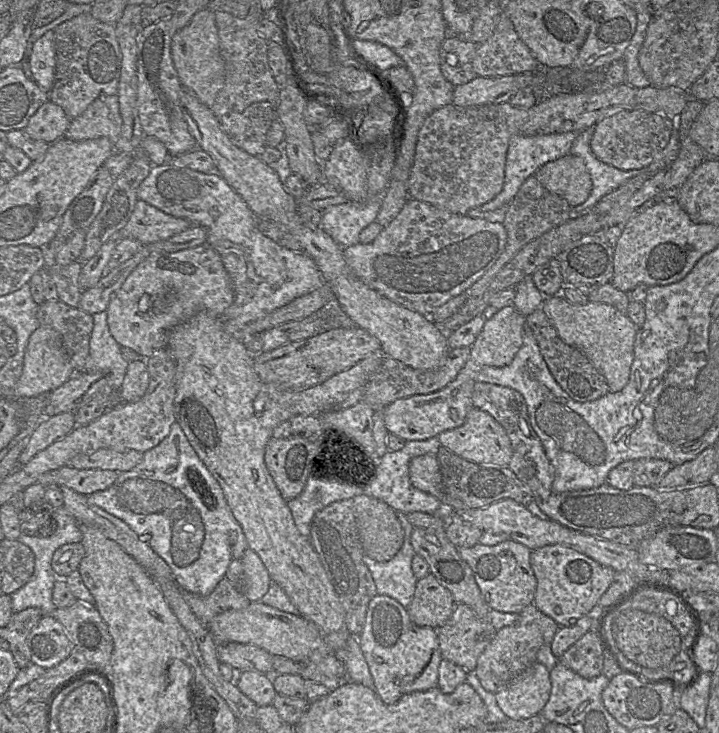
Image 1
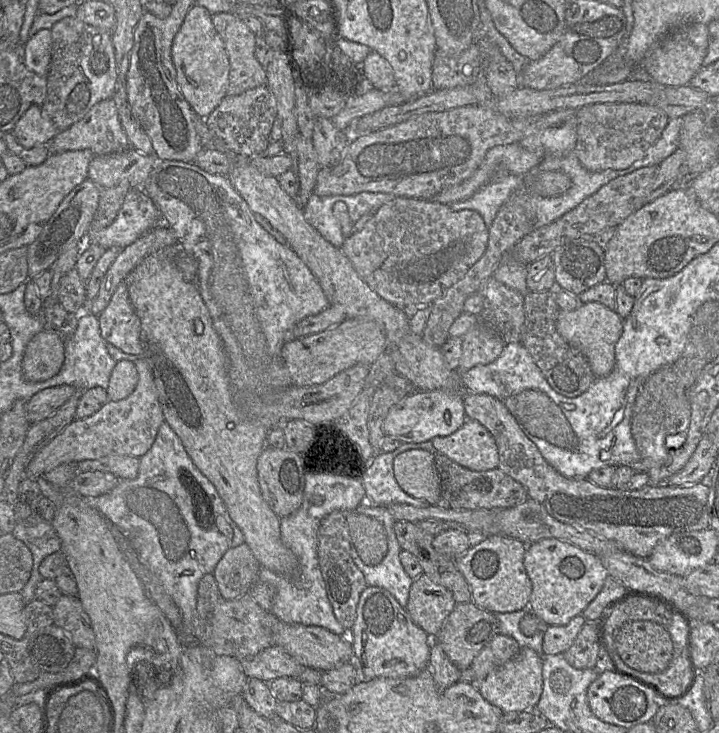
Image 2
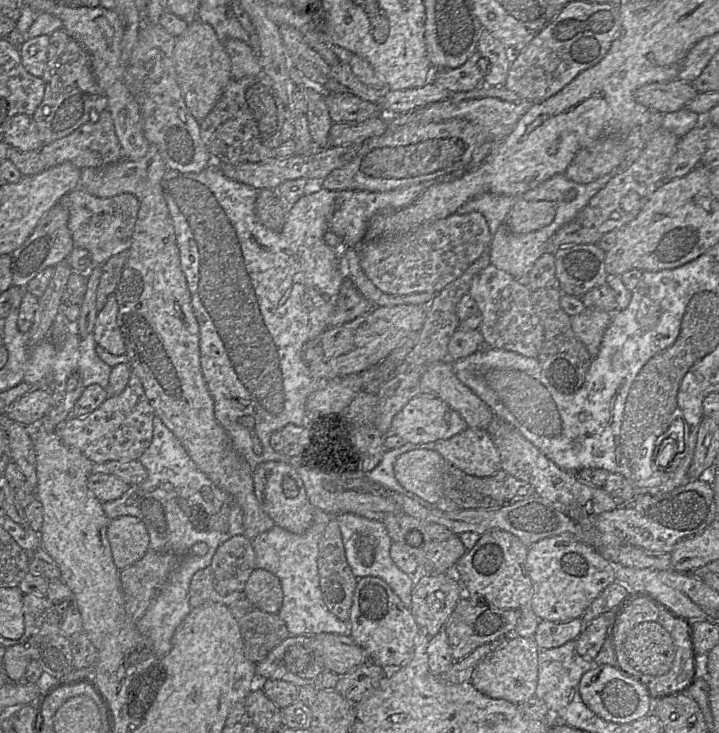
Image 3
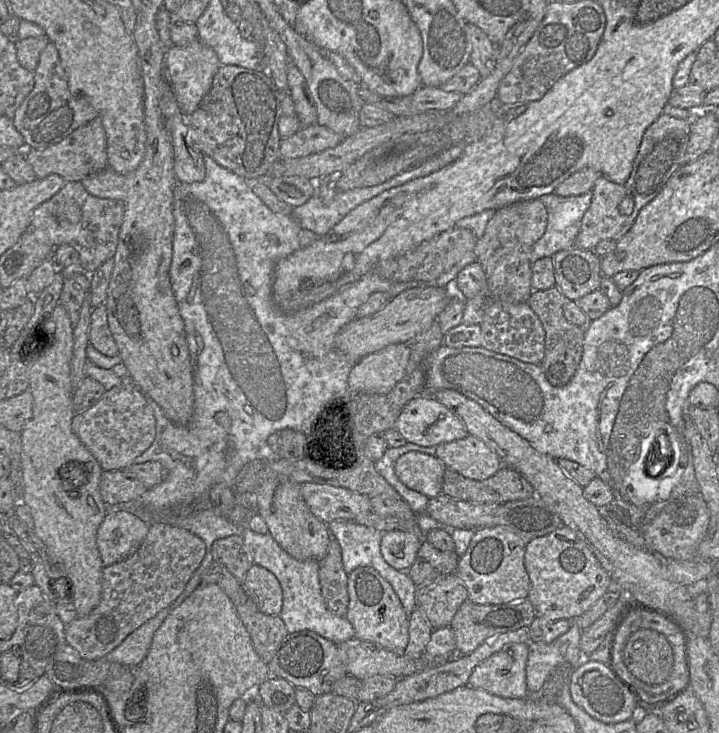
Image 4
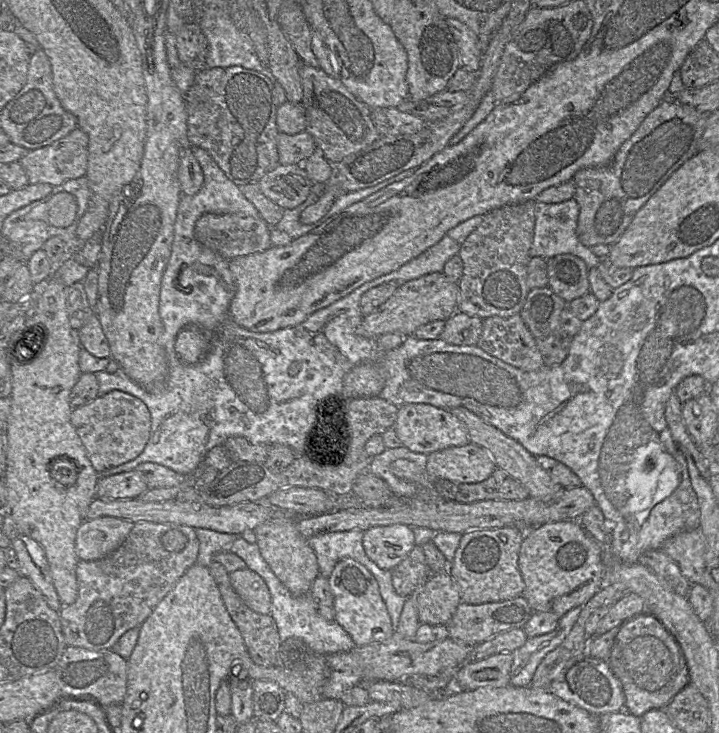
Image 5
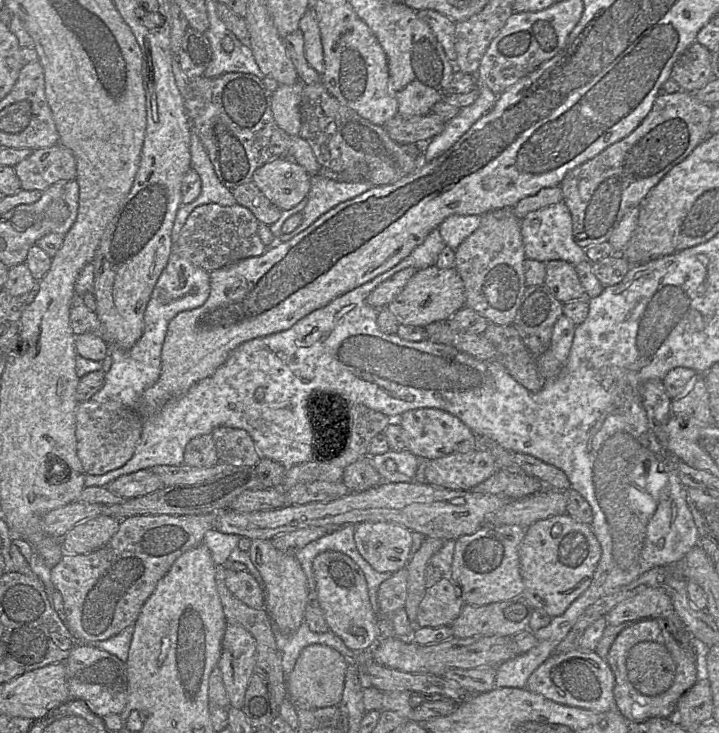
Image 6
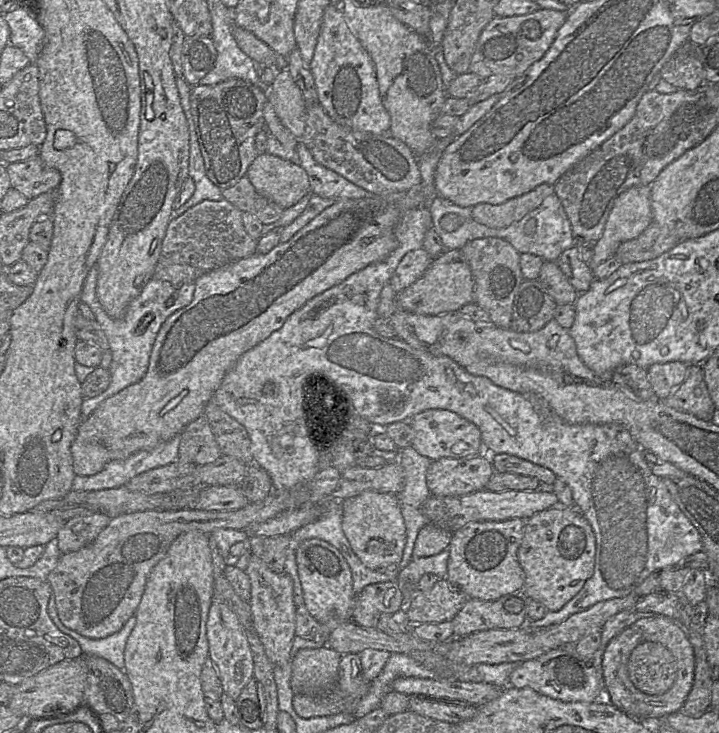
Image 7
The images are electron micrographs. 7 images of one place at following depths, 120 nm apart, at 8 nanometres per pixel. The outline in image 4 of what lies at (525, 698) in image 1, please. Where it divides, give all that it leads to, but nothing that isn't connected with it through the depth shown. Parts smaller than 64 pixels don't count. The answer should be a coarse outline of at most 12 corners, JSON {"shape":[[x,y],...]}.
{"shape":[[509,643],[476,666],[468,685],[526,698],[528,643]]}

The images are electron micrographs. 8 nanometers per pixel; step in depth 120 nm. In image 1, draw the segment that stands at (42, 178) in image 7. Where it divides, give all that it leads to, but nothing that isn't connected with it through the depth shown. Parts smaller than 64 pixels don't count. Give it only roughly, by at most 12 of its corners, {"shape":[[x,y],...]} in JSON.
{"shape":[[96,98],[71,120],[64,137],[73,141],[121,134],[119,99]]}

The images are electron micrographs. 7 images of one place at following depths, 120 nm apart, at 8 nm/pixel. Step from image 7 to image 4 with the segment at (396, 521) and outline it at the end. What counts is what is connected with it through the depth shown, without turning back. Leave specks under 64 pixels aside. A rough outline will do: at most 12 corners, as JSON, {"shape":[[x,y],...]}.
{"shape":[[408,531],[382,535],[388,565],[407,572],[422,539]]}

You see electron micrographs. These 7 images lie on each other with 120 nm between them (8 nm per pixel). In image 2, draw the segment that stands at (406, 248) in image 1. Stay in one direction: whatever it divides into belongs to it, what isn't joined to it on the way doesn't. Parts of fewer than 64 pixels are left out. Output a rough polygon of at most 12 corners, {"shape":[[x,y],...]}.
{"shape":[[398,196],[340,249],[382,299],[429,305],[485,252],[477,211]]}

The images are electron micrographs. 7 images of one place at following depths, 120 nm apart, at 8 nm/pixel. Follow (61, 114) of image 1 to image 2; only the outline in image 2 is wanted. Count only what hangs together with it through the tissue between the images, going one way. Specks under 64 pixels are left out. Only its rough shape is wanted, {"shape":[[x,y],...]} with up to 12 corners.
{"shape":[[32,105],[11,132],[21,146],[48,145],[59,131]]}

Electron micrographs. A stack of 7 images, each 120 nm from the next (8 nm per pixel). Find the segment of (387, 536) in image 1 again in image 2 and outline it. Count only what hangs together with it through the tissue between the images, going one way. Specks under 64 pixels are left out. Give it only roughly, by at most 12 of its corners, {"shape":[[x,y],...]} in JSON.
{"shape":[[347,513],[352,545],[367,566],[388,552],[383,525]]}

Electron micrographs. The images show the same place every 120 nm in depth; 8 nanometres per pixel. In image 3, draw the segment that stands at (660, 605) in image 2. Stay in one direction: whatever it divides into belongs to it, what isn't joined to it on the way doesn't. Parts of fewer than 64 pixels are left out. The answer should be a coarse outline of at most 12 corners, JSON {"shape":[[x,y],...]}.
{"shape":[[645,598],[630,602],[613,620],[611,640],[618,664],[636,678],[622,651],[636,625],[657,622],[660,609]]}

